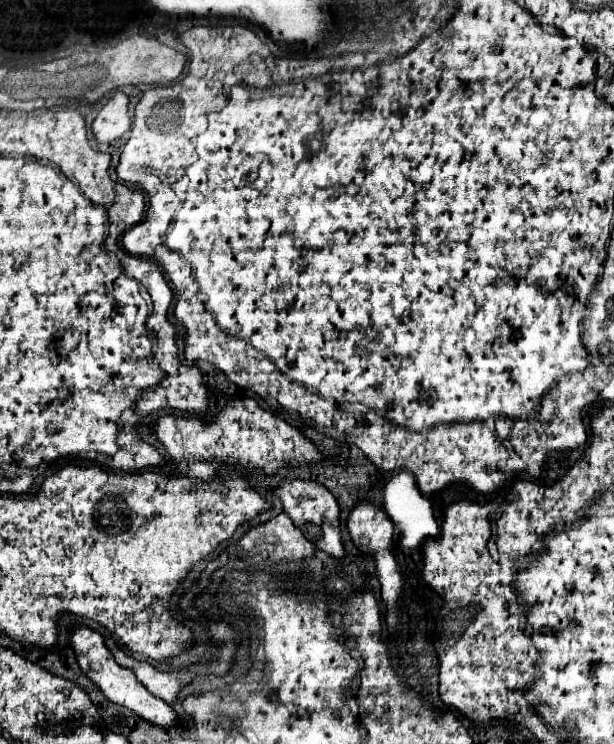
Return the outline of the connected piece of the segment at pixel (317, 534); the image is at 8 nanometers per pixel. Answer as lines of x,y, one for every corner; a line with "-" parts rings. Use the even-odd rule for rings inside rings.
294,479
292,485
278,487
276,497
280,497
286,513
294,521
294,525
304,533
308,541
312,541
320,551
326,551
330,557
344,559
344,545
342,545
342,535
340,535
340,507
334,499
334,495
320,483
314,481
302,481
-
338,521
338,529
336,529

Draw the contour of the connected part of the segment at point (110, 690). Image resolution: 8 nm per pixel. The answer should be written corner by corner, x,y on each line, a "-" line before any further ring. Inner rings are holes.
78,627
72,635
70,635
70,643
72,643
72,649
76,653
76,659
78,659
78,665
80,669
84,671
84,675
88,679
92,679
100,689
102,693
116,705
122,705
122,707
128,707
132,709
138,717
142,717
144,721
152,723
152,725
160,725
160,727
172,727
172,725
178,725
178,713
162,699
154,697
142,683
138,683
136,675
130,671
130,669
122,669
112,653
108,651
106,643
104,643
104,637
96,631
90,631
88,627

